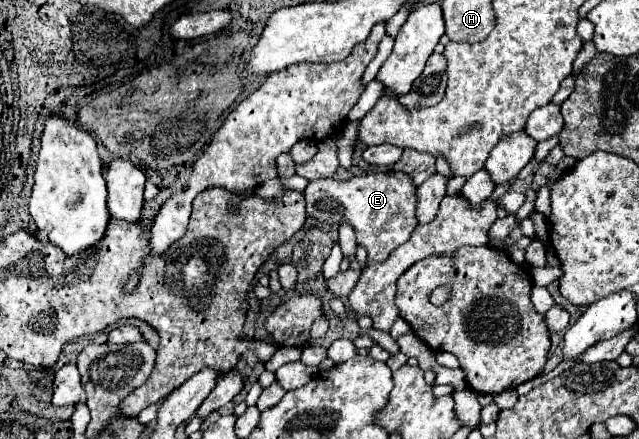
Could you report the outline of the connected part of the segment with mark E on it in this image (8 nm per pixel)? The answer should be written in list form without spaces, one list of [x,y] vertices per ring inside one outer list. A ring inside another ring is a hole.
[[[367,172],[357,174],[351,180],[315,180],[305,190],[307,216],[339,226],[343,220],[349,222],[357,234],[357,244],[367,250],[369,262],[383,262],[389,254],[405,244],[411,232],[419,226],[417,222],[417,186],[405,172]]]

